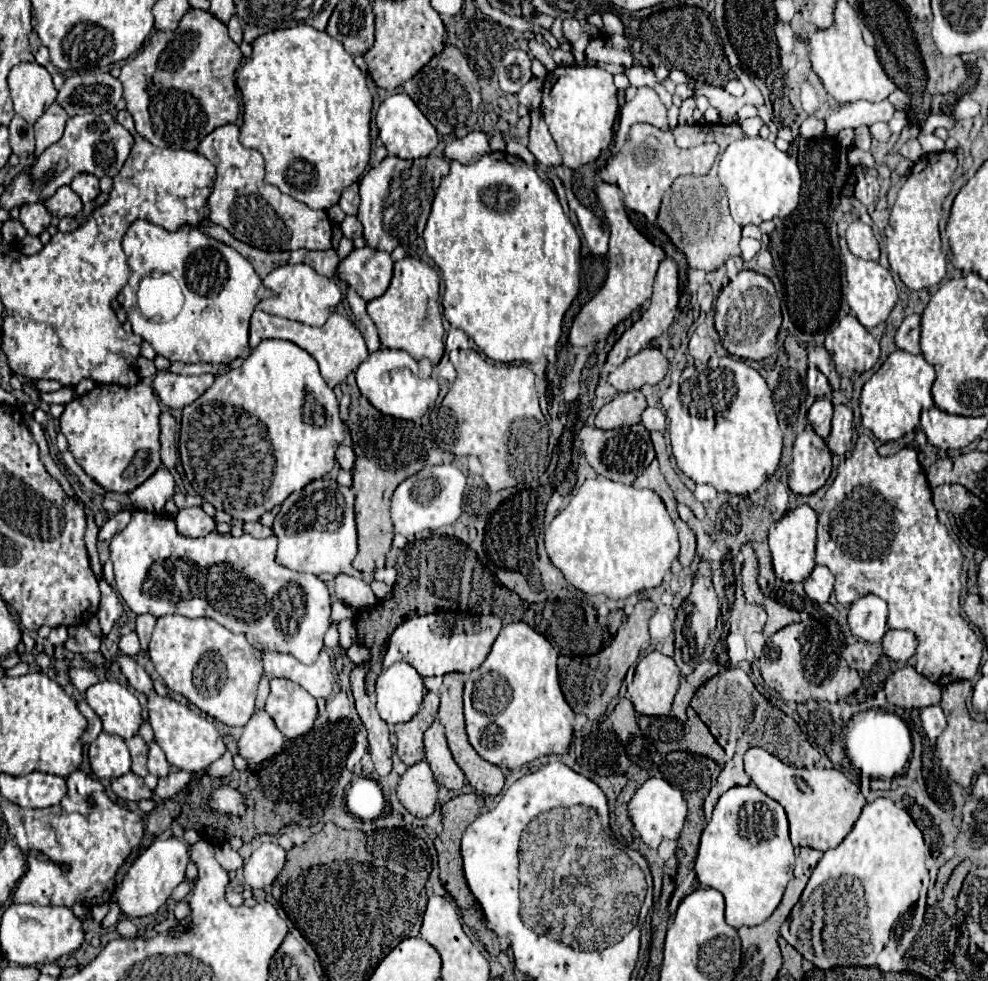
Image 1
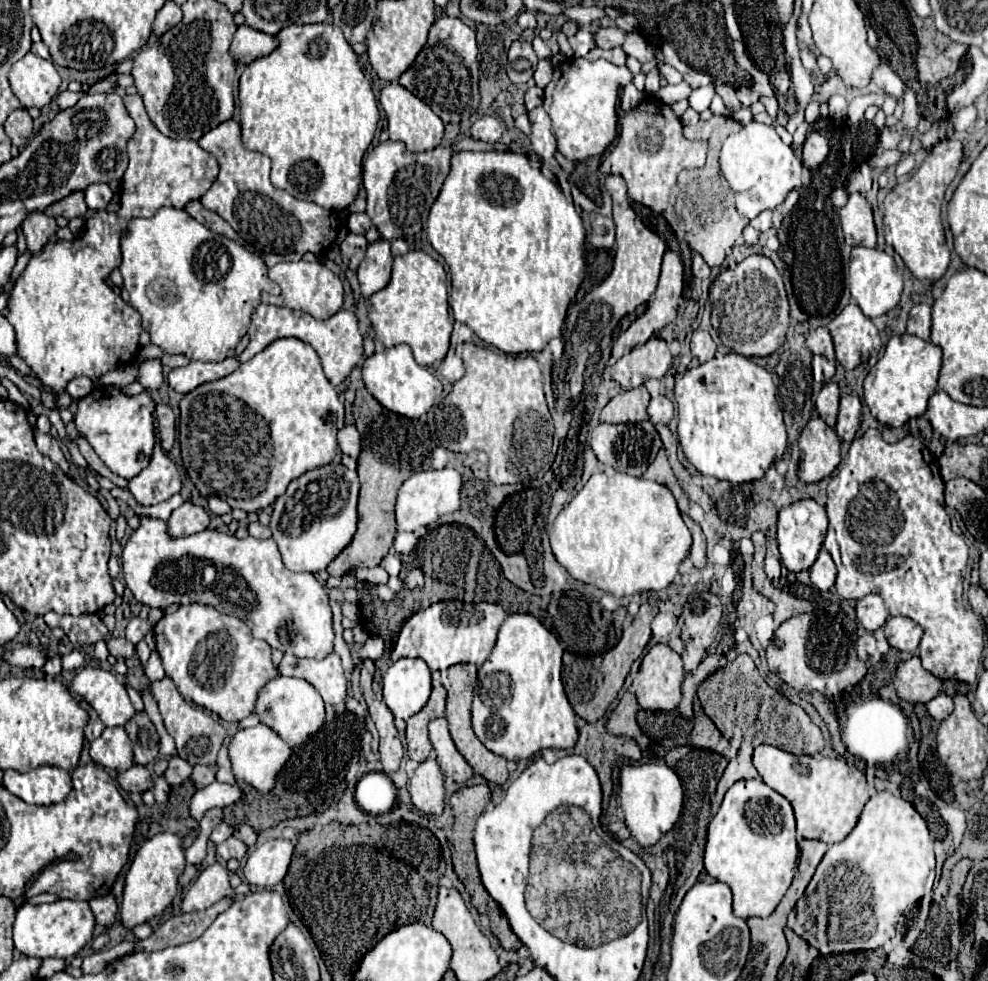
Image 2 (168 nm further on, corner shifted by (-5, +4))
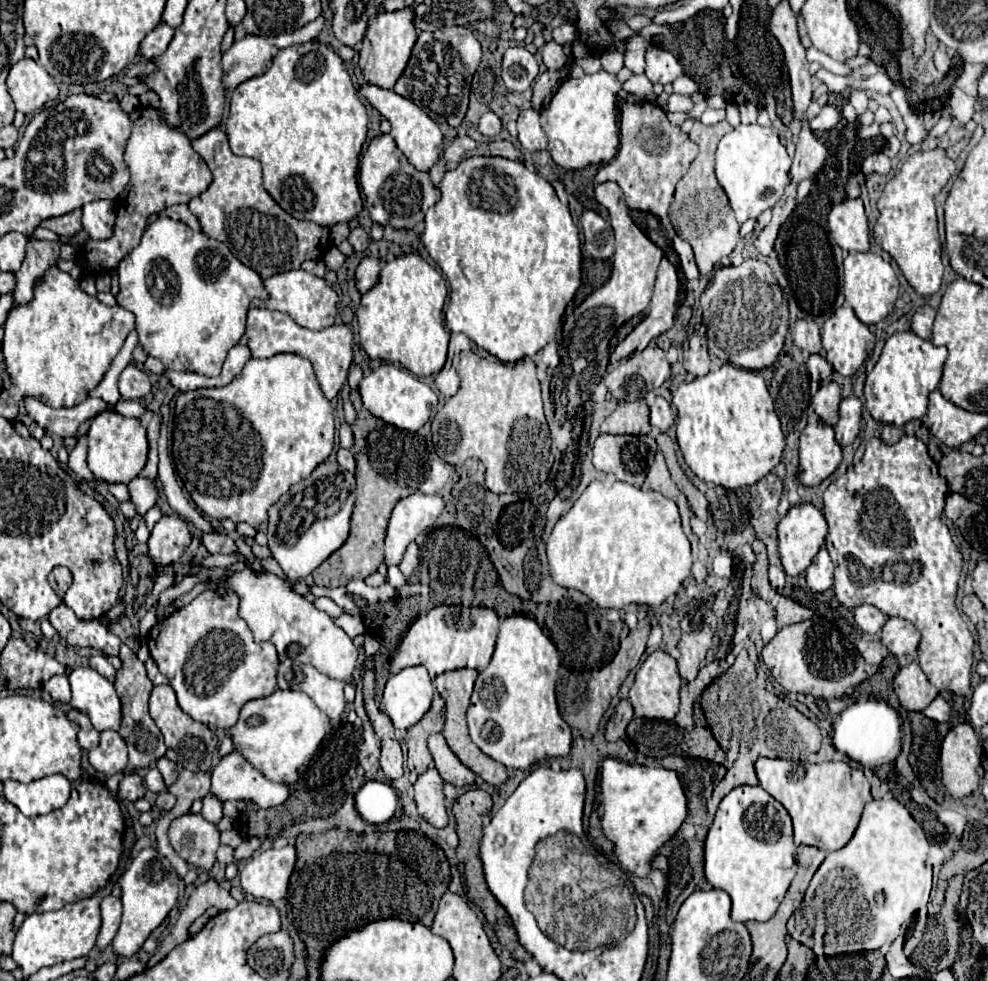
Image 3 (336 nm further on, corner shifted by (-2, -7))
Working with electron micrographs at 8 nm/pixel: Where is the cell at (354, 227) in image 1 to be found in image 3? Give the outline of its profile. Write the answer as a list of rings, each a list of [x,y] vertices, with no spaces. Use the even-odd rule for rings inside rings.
[[[357,226],[355,230],[351,230],[351,234],[349,234],[349,238],[347,238],[349,242],[351,242],[351,246],[355,248],[355,252],[365,252],[367,250],[367,246],[369,246],[369,234],[361,228],[361,226]]]

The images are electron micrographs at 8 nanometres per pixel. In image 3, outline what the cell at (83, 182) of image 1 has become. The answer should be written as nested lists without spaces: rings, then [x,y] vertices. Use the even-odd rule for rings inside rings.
[[[95,200],[83,206],[83,228],[95,240],[105,240],[111,236],[115,224],[115,202],[113,200]]]

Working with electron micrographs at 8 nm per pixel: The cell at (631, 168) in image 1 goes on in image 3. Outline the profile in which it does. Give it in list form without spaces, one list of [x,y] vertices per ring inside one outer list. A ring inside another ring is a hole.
[[[627,102],[621,106],[621,148],[617,156],[599,168],[595,182],[615,180],[631,210],[651,212],[659,218],[665,218],[669,204],[673,200],[675,184],[687,174],[691,162],[697,158],[699,148],[689,140],[687,134],[673,126],[665,112],[653,102]],[[669,140],[669,144],[667,144]],[[647,184],[647,186],[645,186]]]

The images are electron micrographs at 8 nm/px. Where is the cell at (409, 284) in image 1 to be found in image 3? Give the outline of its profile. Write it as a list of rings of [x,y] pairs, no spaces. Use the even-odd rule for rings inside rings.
[[[419,254],[399,256],[381,270],[379,284],[361,296],[357,310],[361,347],[371,360],[401,364],[415,376],[435,376],[445,364],[449,330],[443,322],[447,284]]]

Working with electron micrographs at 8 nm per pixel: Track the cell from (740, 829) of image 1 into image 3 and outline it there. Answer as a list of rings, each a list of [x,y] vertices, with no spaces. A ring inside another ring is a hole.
[[[761,786],[733,788],[719,804],[715,820],[705,840],[705,876],[713,888],[725,890],[733,900],[731,920],[735,922],[767,922],[779,908],[785,892],[795,876],[795,850],[793,828],[789,812]]]

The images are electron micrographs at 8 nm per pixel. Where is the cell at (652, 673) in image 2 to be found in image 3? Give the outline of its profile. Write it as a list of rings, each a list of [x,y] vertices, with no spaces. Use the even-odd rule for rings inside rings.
[[[663,650],[649,654],[649,658],[641,664],[635,674],[635,682],[629,690],[629,702],[635,708],[635,716],[639,718],[657,718],[657,720],[673,720],[679,712],[679,690],[681,676],[677,672],[677,662]]]

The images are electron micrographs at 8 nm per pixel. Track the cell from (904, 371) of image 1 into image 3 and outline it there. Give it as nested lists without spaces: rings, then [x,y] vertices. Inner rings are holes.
[[[921,306],[913,314],[911,332],[895,332],[883,346],[881,358],[873,372],[865,380],[865,408],[873,420],[893,426],[903,426],[911,420],[921,418],[927,412],[927,398],[939,388],[943,362],[947,358],[947,348],[933,346],[927,342],[931,338],[931,326],[935,320],[935,310],[931,306]]]

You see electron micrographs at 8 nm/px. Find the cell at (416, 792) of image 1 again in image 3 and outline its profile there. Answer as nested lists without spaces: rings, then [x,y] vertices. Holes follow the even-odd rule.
[[[435,766],[427,768],[417,782],[415,788],[415,804],[419,810],[419,816],[429,822],[435,828],[443,828],[447,824],[447,810],[445,810],[445,798],[443,798],[443,780]]]

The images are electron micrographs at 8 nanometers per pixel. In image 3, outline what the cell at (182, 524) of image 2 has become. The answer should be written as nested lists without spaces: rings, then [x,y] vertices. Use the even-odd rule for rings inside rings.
[[[179,514],[163,516],[153,528],[151,538],[147,540],[149,558],[155,564],[177,562],[189,544],[191,544],[189,522]]]

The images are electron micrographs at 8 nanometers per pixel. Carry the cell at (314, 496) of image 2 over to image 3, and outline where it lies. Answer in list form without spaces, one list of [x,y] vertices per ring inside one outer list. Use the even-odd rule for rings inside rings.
[[[323,462],[309,478],[291,486],[269,508],[269,550],[289,580],[297,582],[307,578],[347,542],[353,504],[355,476],[343,470],[337,462]]]

